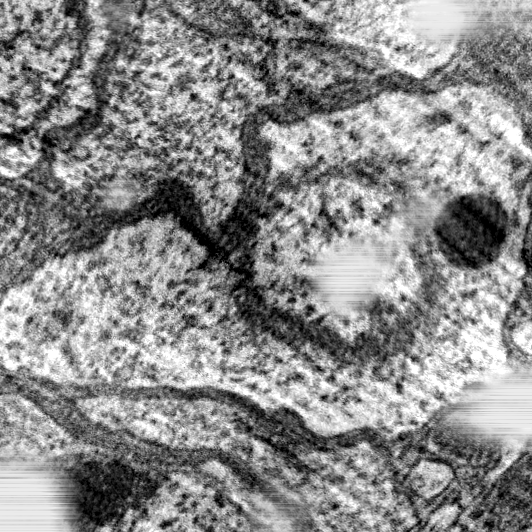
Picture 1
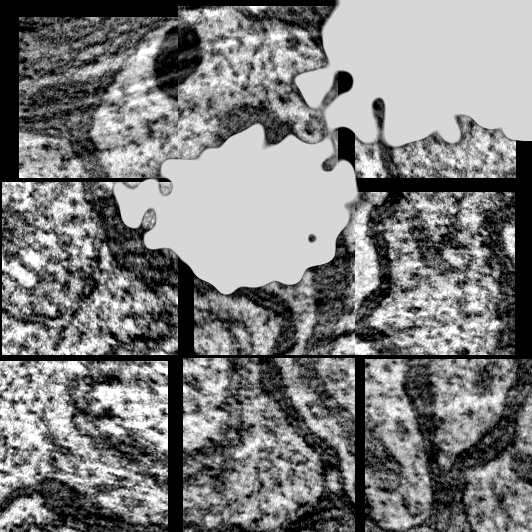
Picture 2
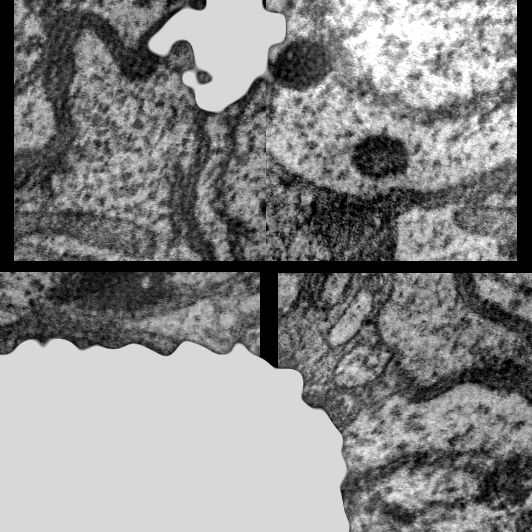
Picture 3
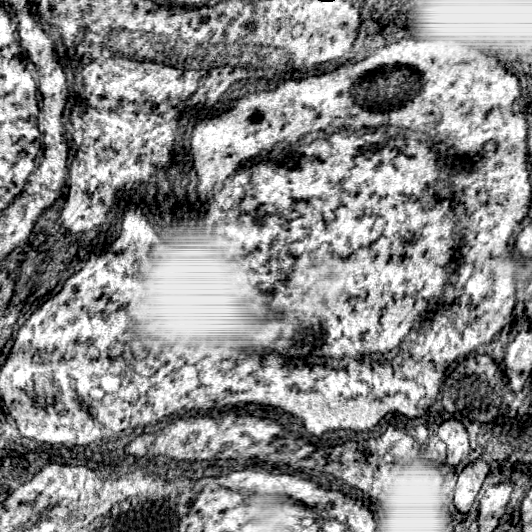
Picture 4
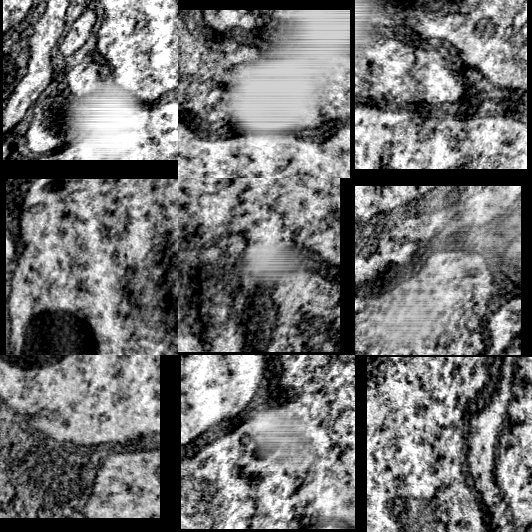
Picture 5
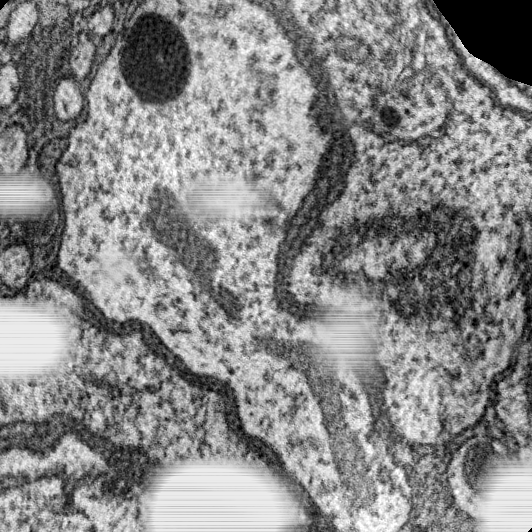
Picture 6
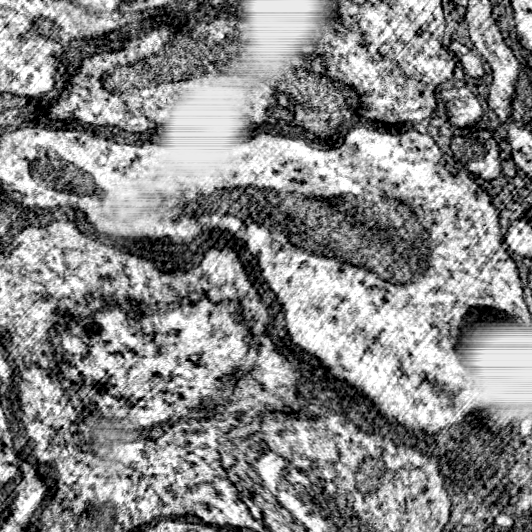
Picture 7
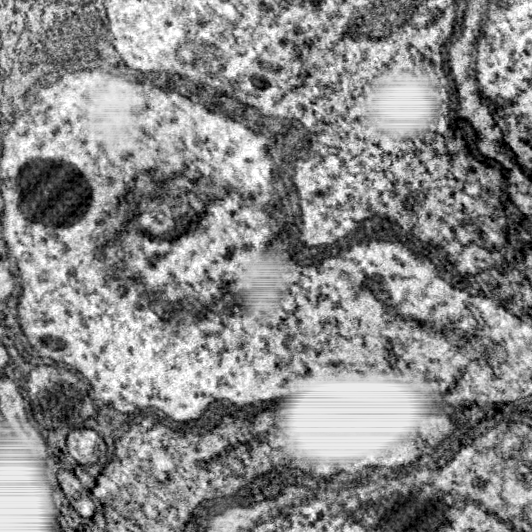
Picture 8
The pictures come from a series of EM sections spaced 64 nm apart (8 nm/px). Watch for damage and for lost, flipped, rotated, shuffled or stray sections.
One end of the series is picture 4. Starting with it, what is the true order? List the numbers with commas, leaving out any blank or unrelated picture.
4, 3, 1, 8, 5, 6, 2, 7

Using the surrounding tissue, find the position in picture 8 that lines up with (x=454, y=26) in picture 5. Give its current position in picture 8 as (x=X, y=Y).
(x=451, y=485)

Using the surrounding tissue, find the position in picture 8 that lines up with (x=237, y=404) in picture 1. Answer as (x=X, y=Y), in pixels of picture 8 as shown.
(x=270, y=408)

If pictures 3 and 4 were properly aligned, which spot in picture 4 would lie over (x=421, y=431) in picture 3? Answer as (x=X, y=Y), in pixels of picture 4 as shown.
(x=384, y=375)

